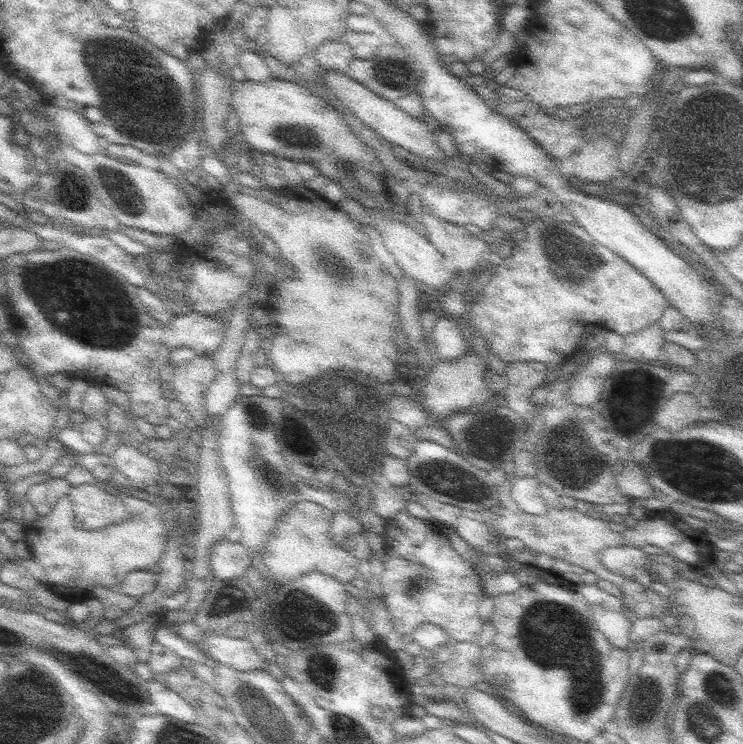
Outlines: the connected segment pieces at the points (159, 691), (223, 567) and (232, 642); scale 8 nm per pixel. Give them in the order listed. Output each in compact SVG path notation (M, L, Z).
M153 678L149 682L145 682L145 684L147 684L149 700L157 708L157 714L177 718L177 720L181 720L185 724L195 722L195 710L179 694L171 692L167 686L163 686L161 682L157 682Z
M227 536L211 548L209 560L211 560L215 580L243 578L247 568L251 568L249 550L239 542L229 542Z
M185 622L185 624L173 624L175 634L189 642L191 646L197 646L205 656L209 656L211 660L225 664L233 670L253 670L253 668L265 668L267 664L265 660L253 650L253 644L249 642L249 638L227 638L225 636L215 636L215 634L201 634L201 630L193 624L193 622Z

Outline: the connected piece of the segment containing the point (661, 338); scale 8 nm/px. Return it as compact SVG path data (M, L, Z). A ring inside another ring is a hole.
M651 324L641 332L633 332L623 338L621 356L623 360L659 360L665 346L665 330L661 324Z

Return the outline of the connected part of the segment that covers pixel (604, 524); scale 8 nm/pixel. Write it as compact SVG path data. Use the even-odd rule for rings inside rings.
M517 454L513 458L515 468L511 474L507 474L505 482L497 488L499 490L499 504L497 508L489 508L479 512L479 520L483 520L491 530L497 528L497 532L501 532L501 538L517 538L521 540L533 554L547 554L553 560L565 560L569 562L573 568L583 568L587 572L593 572L595 576L599 576L601 580L609 582L609 572L601 562L601 552L613 546L635 546L635 548L643 548L645 544L649 546L657 546L663 552L667 552L669 556L685 564L689 564L691 568L707 568L709 564L713 564L713 548L711 542L707 540L709 536L703 530L697 530L689 524L685 524L683 520L677 518L677 514L673 514L671 510L663 510L663 512L655 512L653 518L649 520L639 520L633 528L615 528L609 520L605 520L601 516L601 520L587 516L585 512L577 512L575 508L565 508L563 498L551 490L551 486L539 484L539 492L545 498L545 506L547 512L543 516L533 516L533 514L525 514L523 510L515 508L515 500L511 498L511 486L515 480L519 478L535 478L537 474L537 464L535 464L535 456L533 454Z

